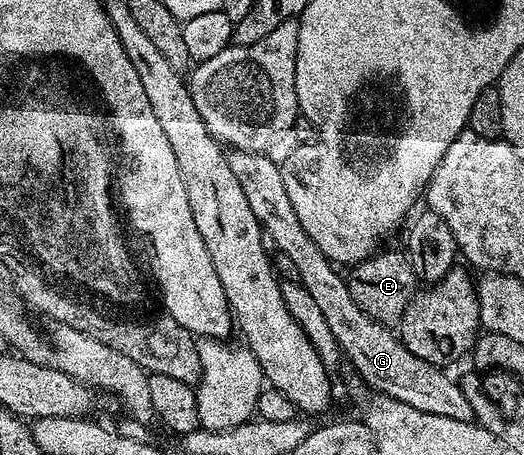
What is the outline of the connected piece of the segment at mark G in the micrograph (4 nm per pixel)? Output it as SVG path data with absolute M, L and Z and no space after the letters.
M236 149L227 152L226 160L236 181L240 181L240 189L244 189L252 213L256 213L256 221L272 235L277 250L295 263L298 282L312 293L312 301L316 301L320 313L324 313L332 337L337 341L341 354L358 370L355 371L357 376L375 392L404 401L404 405L412 405L412 409L452 417L452 421L475 422L472 405L457 378L445 375L447 372L443 368L424 361L424 357L416 357L416 353L409 351L387 324L376 321L356 305L343 272L342 275L338 272L341 270L336 269L320 245L308 237L304 225L300 225L292 201L288 201L288 189L284 189L281 166L269 154Z

